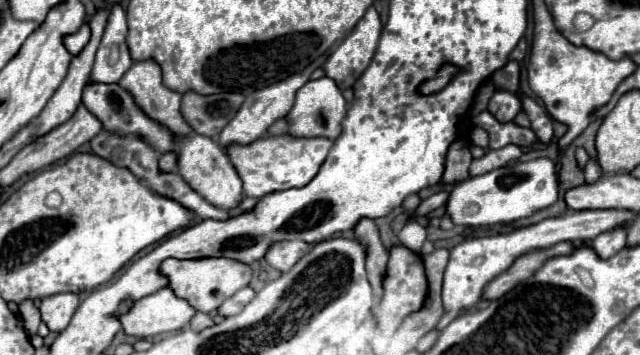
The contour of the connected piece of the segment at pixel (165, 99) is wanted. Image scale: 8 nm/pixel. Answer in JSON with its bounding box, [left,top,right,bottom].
[120,60,192,136]

